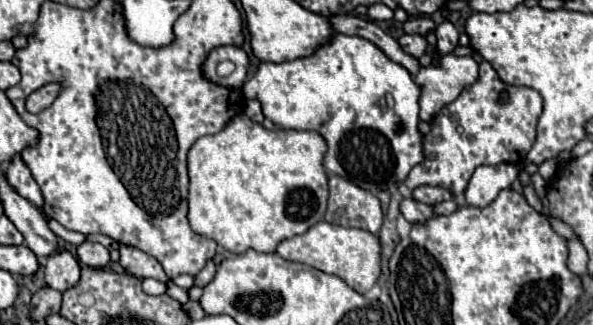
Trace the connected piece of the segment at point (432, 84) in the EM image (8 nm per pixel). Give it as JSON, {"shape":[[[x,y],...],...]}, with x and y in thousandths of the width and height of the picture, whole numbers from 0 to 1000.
{"shape":[[[762,163],[749,169],[739,206],[712,206],[698,249],[708,268],[708,372],[725,372],[755,317],[762,317],[786,262],[806,243],[806,194],[796,175],[769,175]]]}

